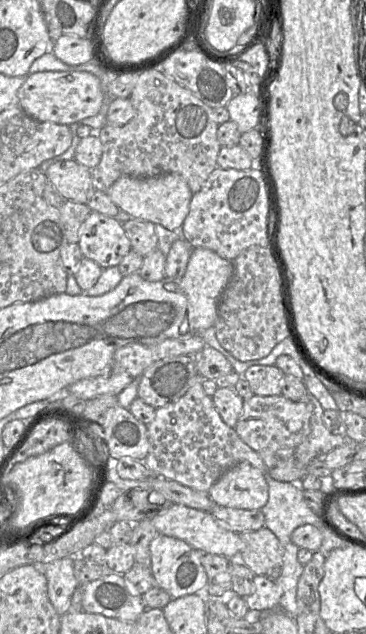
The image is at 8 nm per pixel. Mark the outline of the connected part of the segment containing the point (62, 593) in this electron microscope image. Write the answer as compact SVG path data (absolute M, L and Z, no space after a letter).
M66 557L40 566L47 579L48 598L60 616L71 610L71 597L79 586L74 575L73 562L74 557Z

